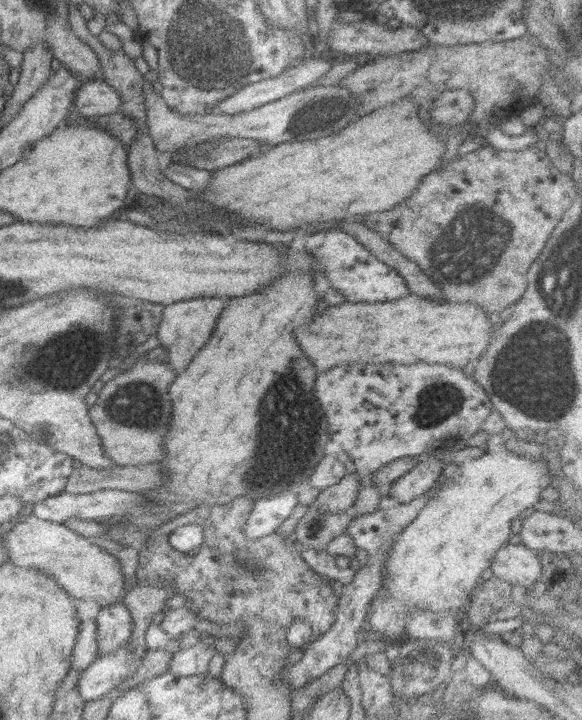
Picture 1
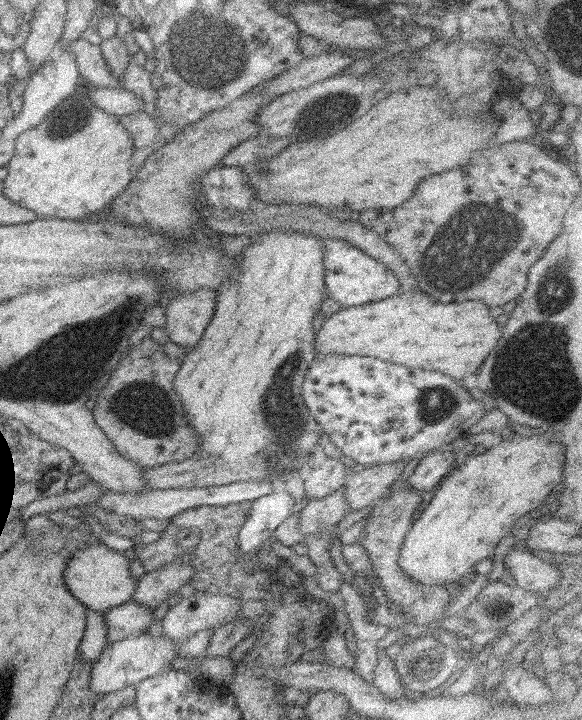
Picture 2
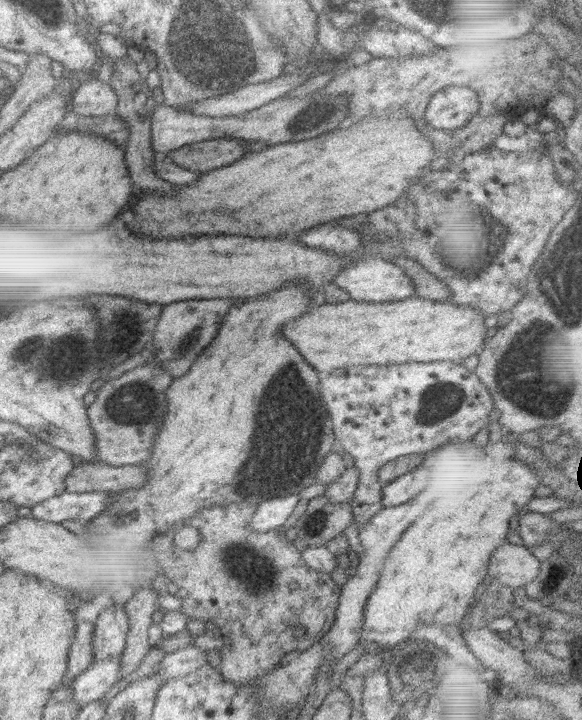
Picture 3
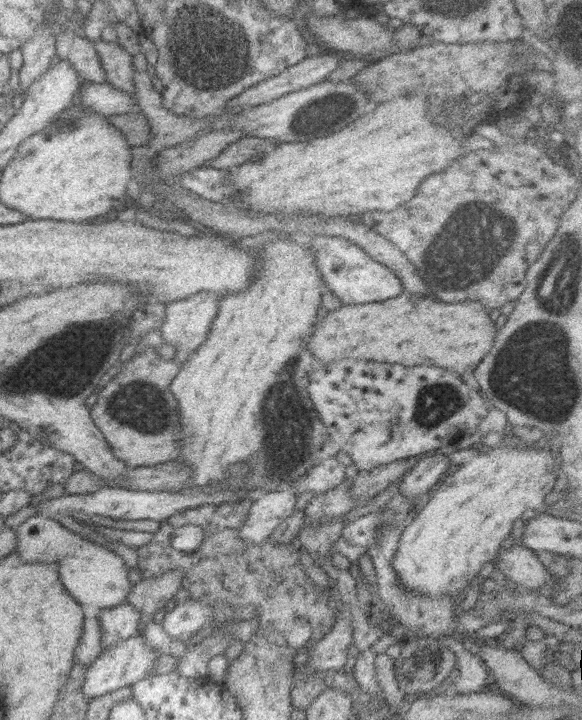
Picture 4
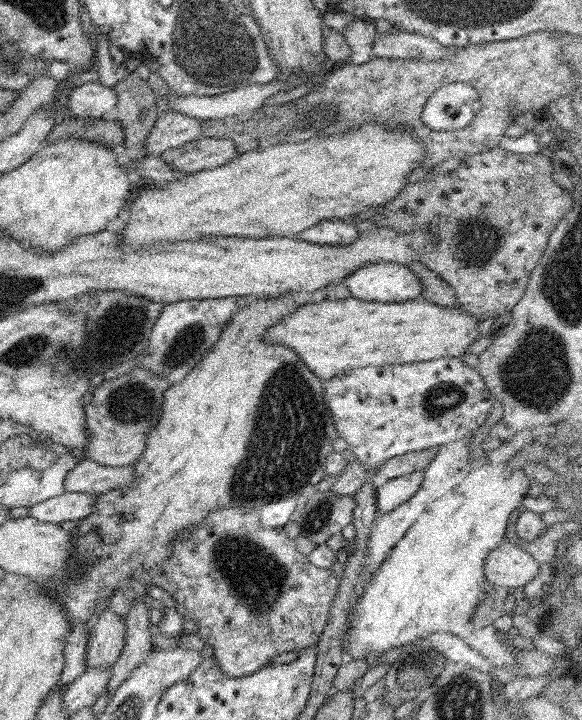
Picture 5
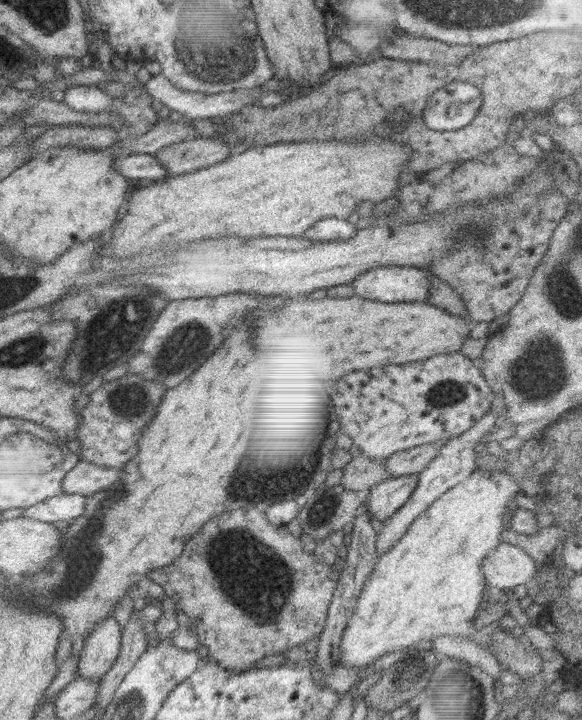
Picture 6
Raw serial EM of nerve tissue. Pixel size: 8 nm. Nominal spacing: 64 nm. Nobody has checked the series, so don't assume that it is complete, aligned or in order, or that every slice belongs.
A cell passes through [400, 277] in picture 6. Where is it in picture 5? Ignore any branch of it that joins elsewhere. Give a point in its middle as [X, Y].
[381, 282]

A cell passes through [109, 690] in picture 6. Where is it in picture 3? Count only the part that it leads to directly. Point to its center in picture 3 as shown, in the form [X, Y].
[145, 602]

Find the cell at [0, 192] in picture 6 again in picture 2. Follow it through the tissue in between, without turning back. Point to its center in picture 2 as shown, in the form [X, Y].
[73, 165]

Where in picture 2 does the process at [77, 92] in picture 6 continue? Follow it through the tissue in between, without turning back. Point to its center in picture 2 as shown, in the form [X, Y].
[119, 101]

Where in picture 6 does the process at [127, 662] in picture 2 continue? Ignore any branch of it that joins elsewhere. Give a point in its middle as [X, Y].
[77, 700]

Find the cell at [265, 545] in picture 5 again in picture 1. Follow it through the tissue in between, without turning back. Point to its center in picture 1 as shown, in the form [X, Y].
[265, 583]

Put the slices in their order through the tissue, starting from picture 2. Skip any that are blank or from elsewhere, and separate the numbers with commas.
2, 4, 1, 3, 5, 6

